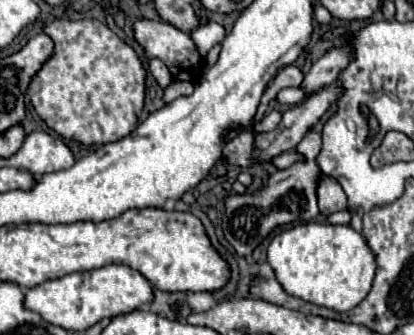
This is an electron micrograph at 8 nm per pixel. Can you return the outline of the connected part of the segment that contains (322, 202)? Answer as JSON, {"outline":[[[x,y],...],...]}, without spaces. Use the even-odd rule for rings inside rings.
{"outline":[[[324,174],[320,176],[316,194],[318,194],[318,208],[324,216],[346,210],[346,206],[348,206],[342,186],[338,186],[338,182],[334,182],[334,178],[330,178],[330,176],[324,176]]]}

